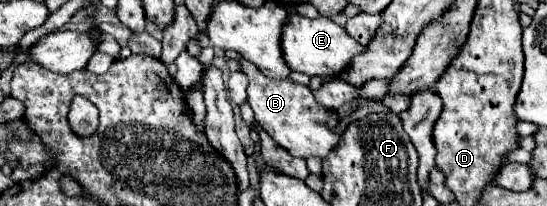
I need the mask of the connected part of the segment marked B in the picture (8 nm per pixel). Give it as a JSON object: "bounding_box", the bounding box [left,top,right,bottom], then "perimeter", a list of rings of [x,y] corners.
{"bounding_box":[239,60,341,158],"perimeter":[[[239,60],[239,70],[247,76],[247,102],[253,108],[255,120],[259,120],[261,128],[289,154],[297,158],[309,158],[319,156],[325,158],[333,146],[341,140],[339,134],[335,134],[335,128],[339,124],[339,116],[331,114],[323,106],[319,106],[307,86],[301,86],[291,80],[271,80],[263,76],[249,60]]]}

